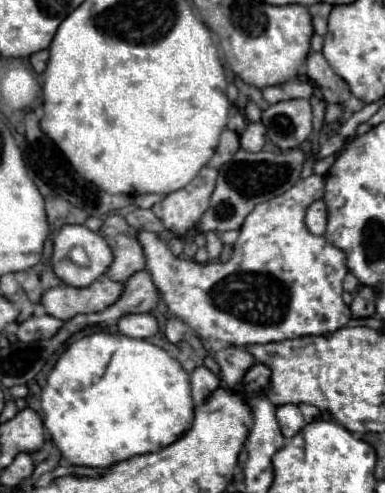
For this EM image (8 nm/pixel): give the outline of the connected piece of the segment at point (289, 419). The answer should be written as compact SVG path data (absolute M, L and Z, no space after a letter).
M294 404L278 406L278 422L280 422L282 434L286 438L292 438L296 432L300 432L300 428L306 426L306 420L304 420L300 408Z

